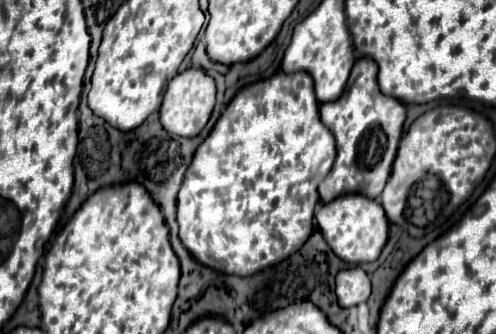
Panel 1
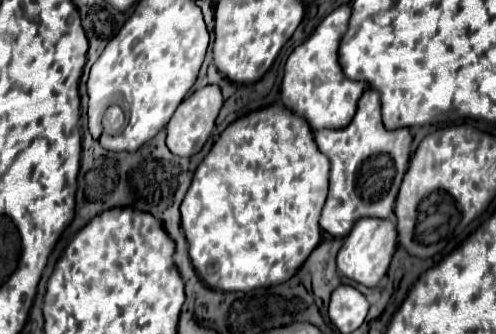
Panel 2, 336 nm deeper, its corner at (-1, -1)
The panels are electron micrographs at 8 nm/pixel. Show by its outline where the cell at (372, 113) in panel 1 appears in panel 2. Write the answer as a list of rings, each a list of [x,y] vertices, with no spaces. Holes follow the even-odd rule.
[[[366,89],[358,101],[352,123],[344,129],[322,129],[314,133],[318,149],[330,159],[330,193],[320,217],[320,227],[332,237],[346,237],[362,217],[388,219],[408,169],[412,135],[408,129],[386,131],[380,117],[380,95]]]

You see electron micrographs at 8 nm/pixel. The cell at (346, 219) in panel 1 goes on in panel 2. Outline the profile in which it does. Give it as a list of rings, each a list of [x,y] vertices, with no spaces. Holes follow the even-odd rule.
[[[362,219],[362,223],[356,223],[354,231],[350,231],[350,235],[344,239],[344,245],[338,253],[338,271],[364,287],[376,287],[390,267],[398,245],[396,237],[396,223],[390,219]]]

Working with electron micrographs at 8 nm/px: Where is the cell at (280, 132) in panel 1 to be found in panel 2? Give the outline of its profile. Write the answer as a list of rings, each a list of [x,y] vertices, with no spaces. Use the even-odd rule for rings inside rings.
[[[270,105],[266,109],[254,111],[238,121],[234,121],[232,125],[226,127],[226,131],[218,137],[218,141],[212,145],[210,153],[204,157],[204,161],[198,165],[194,179],[190,183],[190,191],[186,193],[186,199],[182,201],[182,229],[186,233],[188,239],[188,247],[190,247],[190,259],[194,269],[198,271],[200,279],[210,287],[210,289],[218,289],[218,291],[252,291],[252,289],[260,289],[260,287],[272,287],[272,285],[280,285],[286,283],[288,279],[292,279],[296,275],[296,271],[302,267],[302,263],[308,259],[308,255],[314,251],[314,247],[320,243],[320,213],[328,195],[328,175],[330,175],[330,161],[326,159],[326,155],[322,155],[314,143],[314,135],[310,125],[306,123],[306,119],[294,115],[290,109],[280,107],[280,105]]]

